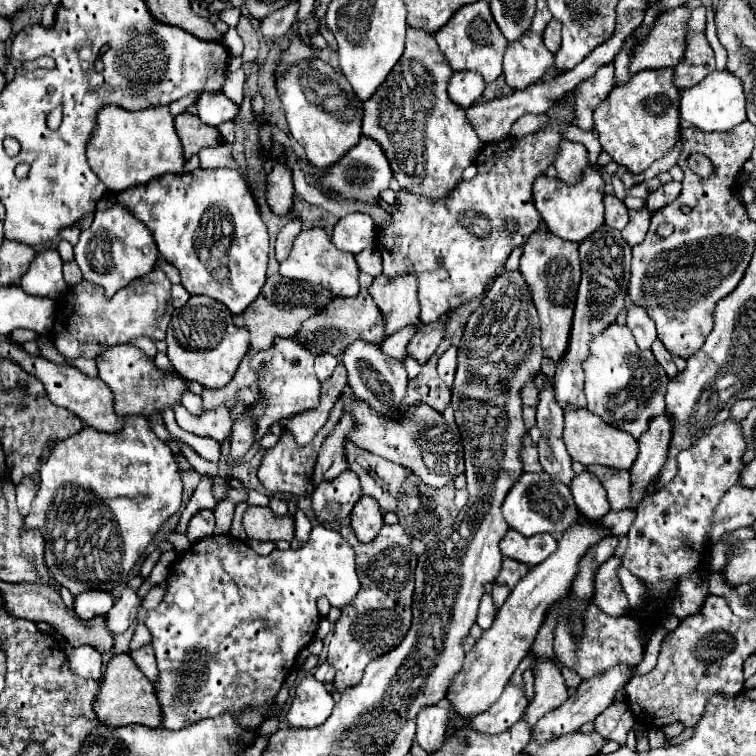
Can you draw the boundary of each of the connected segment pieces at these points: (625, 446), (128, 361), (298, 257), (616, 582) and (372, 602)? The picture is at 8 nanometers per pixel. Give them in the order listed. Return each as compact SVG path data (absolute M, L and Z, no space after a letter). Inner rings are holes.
M568 406L568 410L564 410L564 442L570 452L570 458L584 466L602 464L616 470L630 470L630 466L638 456L636 438L614 426L608 426L602 418L592 414L588 408Z
M132 344L124 346L112 346L106 352L102 352L96 358L100 378L112 388L114 392L114 406L118 416L134 416L140 414L146 420L152 418L152 414L162 414L164 408L172 408L176 402L180 402L182 394L188 390L188 384L184 378L180 378L176 372L160 370L154 364L154 358L144 354L140 348Z
M312 228L298 234L290 258L280 264L280 274L286 278L320 284L324 288L330 288L336 296L356 296L360 290L360 284L358 284L360 270L354 260L354 254L346 254L336 246L332 246L332 240L324 232L324 228Z
M618 556L608 558L598 570L596 570L596 590L594 590L594 602L596 606L602 606L606 614L622 616L628 614L628 598L622 592L618 568L622 566L622 560Z
M342 524L340 534L356 550L356 574L360 578L360 590L356 598L342 608L340 620L334 624L334 632L328 636L328 656L326 660L336 670L334 690L342 692L360 682L366 664L392 650L404 640L410 630L412 620L412 594L414 594L414 570L416 556L412 552L412 538L400 524L384 526L380 534L364 544L356 538L350 524Z

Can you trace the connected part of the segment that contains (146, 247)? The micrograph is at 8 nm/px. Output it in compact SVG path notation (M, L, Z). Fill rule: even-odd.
M116 202L112 208L94 214L92 226L82 230L80 242L74 246L74 256L84 274L84 280L96 286L104 286L106 292L118 292L132 280L154 270L158 248L152 232L138 218L132 218L132 214L122 204Z

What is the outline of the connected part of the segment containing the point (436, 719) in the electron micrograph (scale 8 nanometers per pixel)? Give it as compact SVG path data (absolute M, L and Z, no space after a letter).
M428 706L424 710L420 710L416 722L416 742L428 752L436 752L440 750L440 746L446 740L446 732L448 732L448 710L440 708L440 706Z

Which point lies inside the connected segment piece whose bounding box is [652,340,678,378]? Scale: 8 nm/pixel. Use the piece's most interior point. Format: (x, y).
(662, 355)

